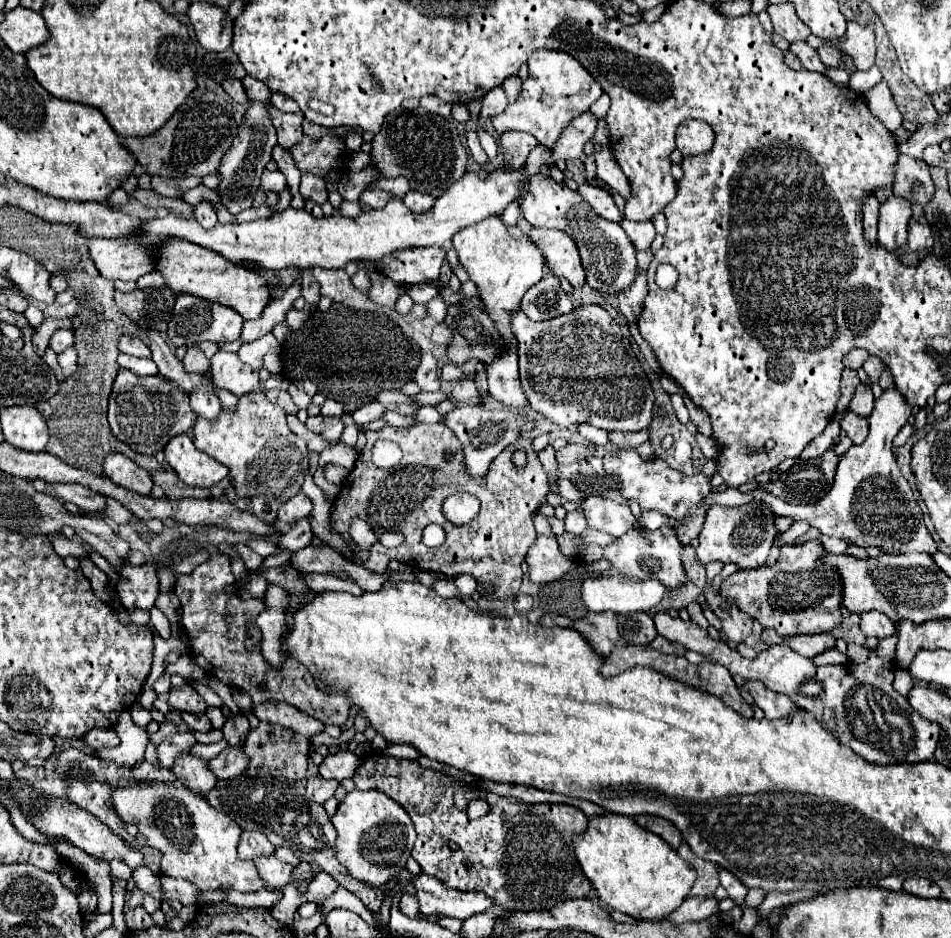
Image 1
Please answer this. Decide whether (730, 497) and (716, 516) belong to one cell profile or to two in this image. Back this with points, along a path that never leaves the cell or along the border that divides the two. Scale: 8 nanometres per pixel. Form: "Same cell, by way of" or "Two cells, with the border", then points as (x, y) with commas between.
Two cells, with the border (706, 512), (708, 508), (715, 505), (735, 508), (757, 502), (766, 504), (775, 514)

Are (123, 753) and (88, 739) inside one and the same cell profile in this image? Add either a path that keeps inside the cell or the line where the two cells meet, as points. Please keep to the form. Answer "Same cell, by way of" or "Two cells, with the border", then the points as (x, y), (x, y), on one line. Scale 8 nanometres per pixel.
Two cells, with the border (95, 753), (97, 751), (100, 751), (101, 749), (112, 749), (119, 745), (120, 739), (114, 728)

